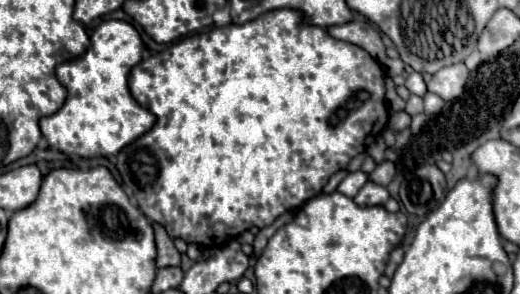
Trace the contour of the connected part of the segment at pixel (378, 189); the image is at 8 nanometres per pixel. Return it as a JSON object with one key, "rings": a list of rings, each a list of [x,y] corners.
{"rings":[[[365,183],[359,193],[353,197],[353,201],[359,207],[373,207],[373,205],[385,205],[389,199],[389,191],[377,183]]]}

